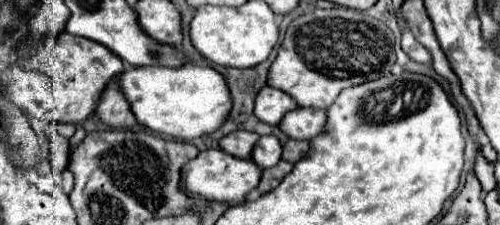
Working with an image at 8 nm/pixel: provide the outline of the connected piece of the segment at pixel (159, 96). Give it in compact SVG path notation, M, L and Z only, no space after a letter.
M186 62L178 68L168 66L138 66L122 72L116 78L120 92L130 104L132 114L138 124L150 128L156 134L172 136L178 140L192 140L214 132L226 118L232 108L230 92L222 74L210 66L198 66Z

